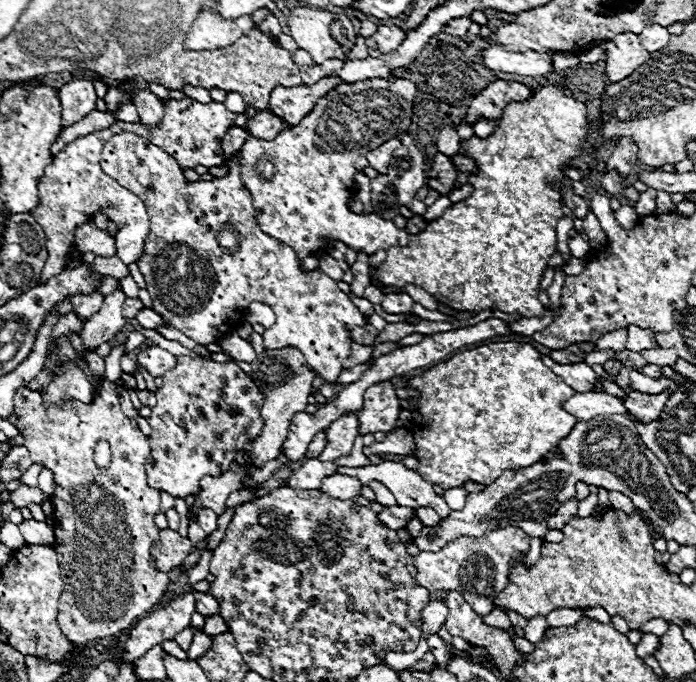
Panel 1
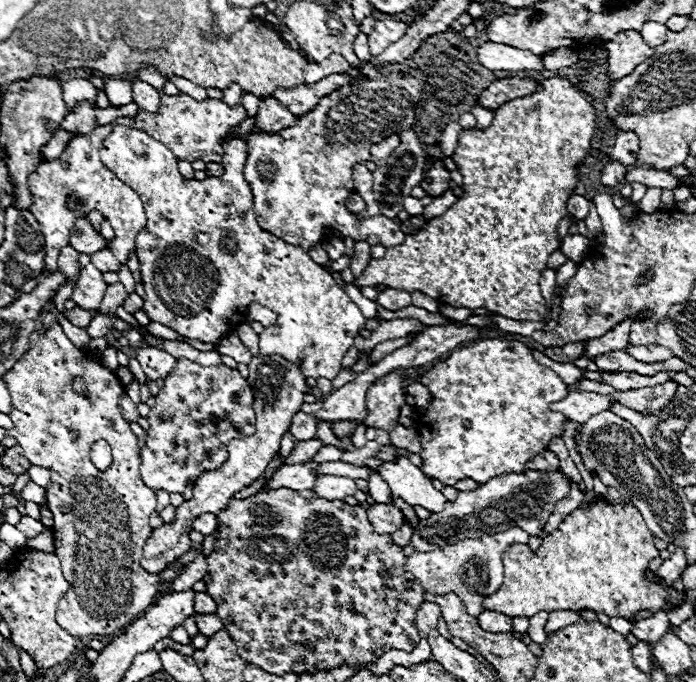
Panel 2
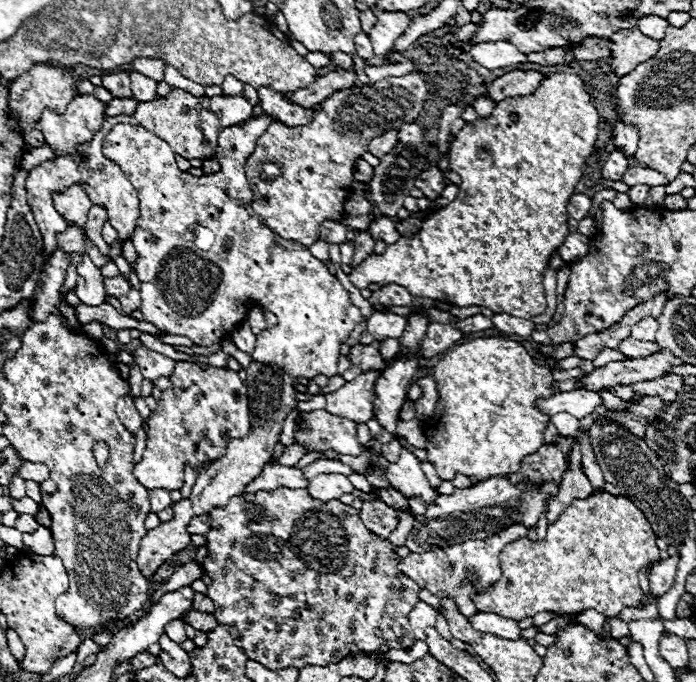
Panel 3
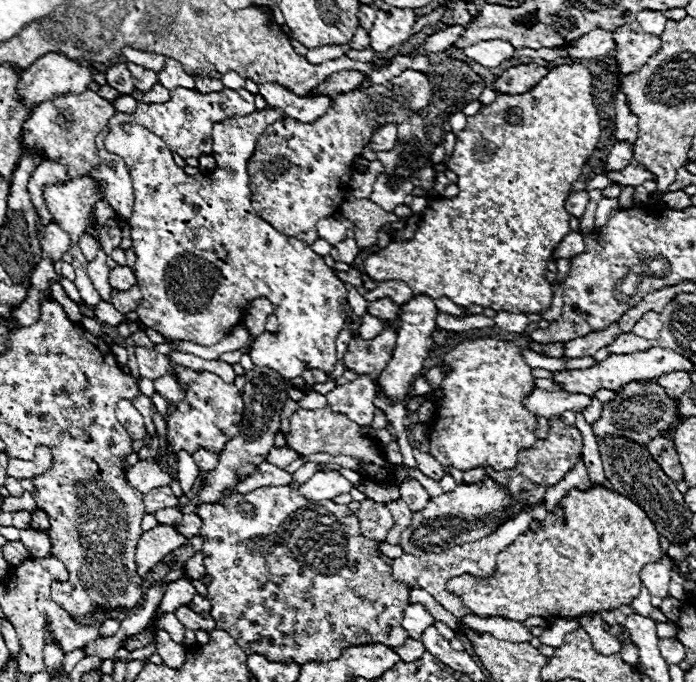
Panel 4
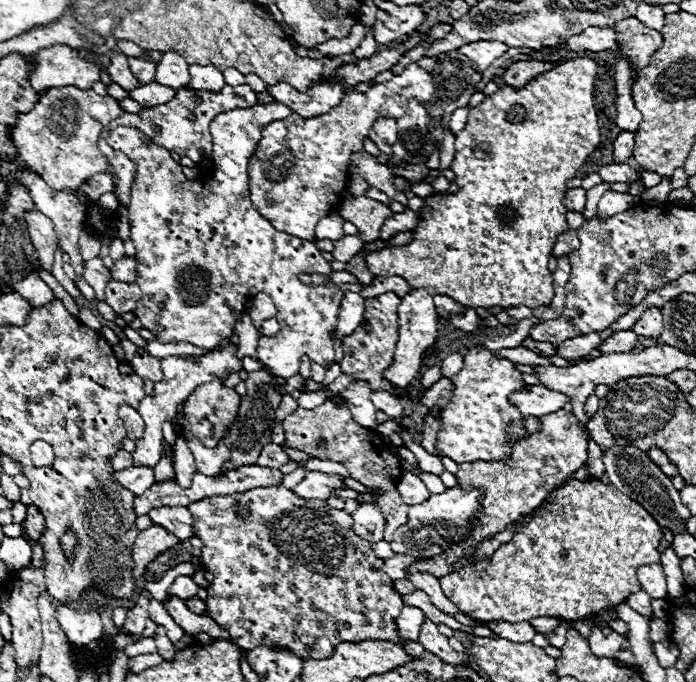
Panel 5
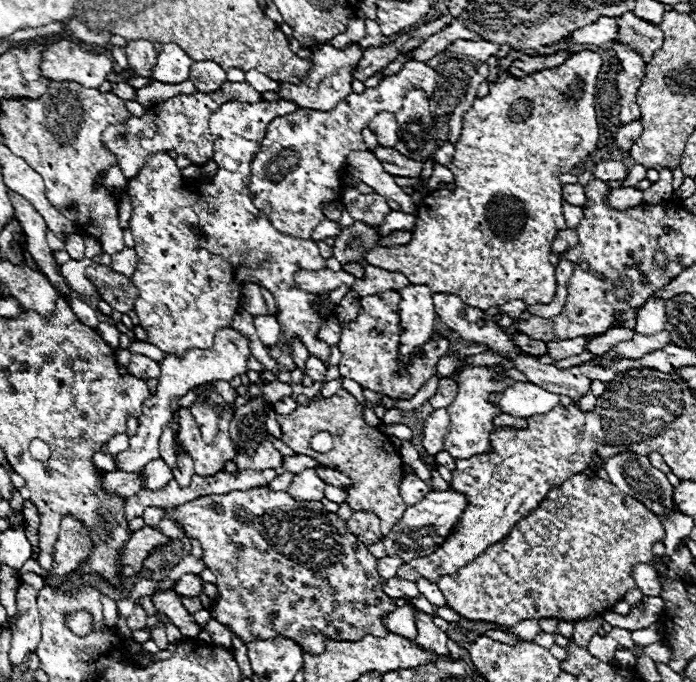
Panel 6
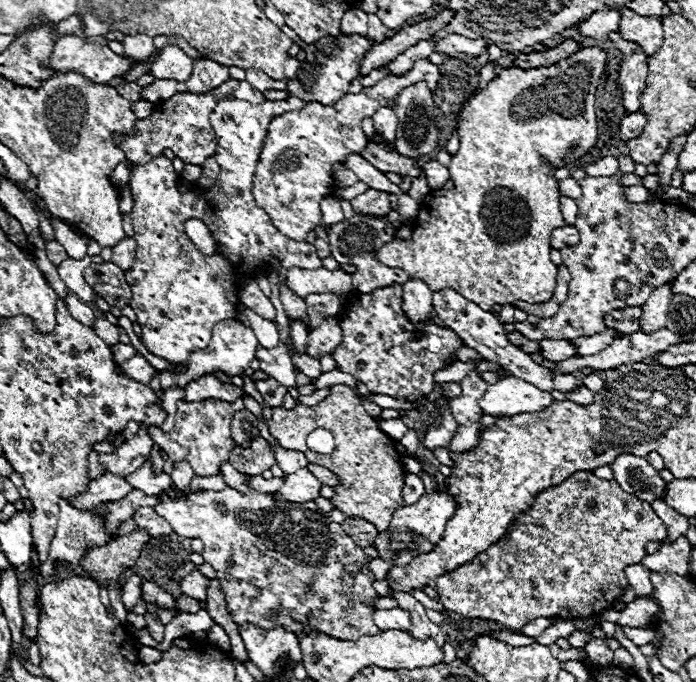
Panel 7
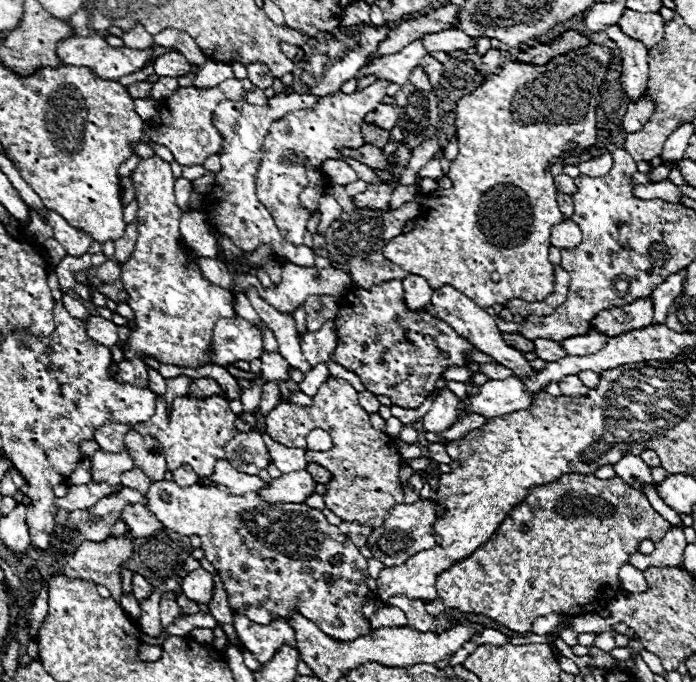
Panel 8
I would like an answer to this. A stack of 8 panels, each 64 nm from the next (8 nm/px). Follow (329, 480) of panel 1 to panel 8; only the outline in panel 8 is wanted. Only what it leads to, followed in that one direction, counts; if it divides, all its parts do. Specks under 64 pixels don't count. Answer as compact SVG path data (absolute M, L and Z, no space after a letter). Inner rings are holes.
M298 470L270 480L264 488L258 490L258 496L262 496L262 500L270 500L270 504L274 502L298 504L304 502L306 496L312 494L312 490L314 490L312 476L306 470Z

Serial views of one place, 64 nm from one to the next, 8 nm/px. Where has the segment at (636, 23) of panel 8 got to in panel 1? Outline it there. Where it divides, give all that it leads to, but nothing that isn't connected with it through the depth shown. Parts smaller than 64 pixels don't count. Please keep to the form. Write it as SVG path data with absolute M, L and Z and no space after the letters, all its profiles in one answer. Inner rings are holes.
M632 32L614 36L606 42L606 76L610 82L618 82L630 76L640 64L650 60L650 52L642 48L640 38Z

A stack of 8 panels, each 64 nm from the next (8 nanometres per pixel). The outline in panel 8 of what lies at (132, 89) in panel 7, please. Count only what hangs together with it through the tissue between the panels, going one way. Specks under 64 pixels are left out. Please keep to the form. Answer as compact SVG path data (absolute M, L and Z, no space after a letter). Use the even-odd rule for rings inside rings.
M134 82L128 86L130 90L130 96L132 98L142 98L142 96L148 96L150 94L150 88L152 88L152 82Z

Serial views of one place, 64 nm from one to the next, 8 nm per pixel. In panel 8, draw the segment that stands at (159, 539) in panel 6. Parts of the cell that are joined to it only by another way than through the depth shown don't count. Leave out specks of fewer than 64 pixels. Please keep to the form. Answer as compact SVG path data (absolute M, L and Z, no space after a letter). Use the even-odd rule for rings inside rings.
M126 536L120 538L108 538L104 542L90 542L84 540L78 550L74 554L64 554L54 562L54 572L70 578L78 578L78 580L92 580L96 584L104 584L110 595L116 602L120 602L122 591L122 582L120 579L120 566L124 560L128 560L132 556L132 540Z

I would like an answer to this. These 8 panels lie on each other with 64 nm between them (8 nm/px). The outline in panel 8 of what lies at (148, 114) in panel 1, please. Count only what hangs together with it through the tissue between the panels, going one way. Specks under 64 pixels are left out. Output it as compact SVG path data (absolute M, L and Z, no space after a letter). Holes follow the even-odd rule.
M136 24L130 32L124 32L122 36L124 40L124 46L128 48L148 48L152 44L152 36L146 32L146 28L142 24Z

